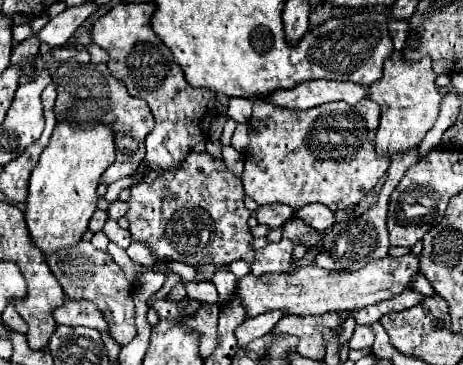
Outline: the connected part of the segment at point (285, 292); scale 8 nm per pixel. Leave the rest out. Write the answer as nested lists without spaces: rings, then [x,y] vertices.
[[[384,256],[368,262],[360,272],[332,272],[320,270],[316,266],[302,266],[298,270],[282,272],[282,274],[264,274],[264,278],[256,278],[254,274],[246,274],[238,280],[238,296],[246,310],[248,318],[254,318],[262,312],[280,310],[284,316],[308,316],[308,314],[326,314],[340,310],[360,310],[368,304],[376,304],[400,294],[408,288],[410,278],[418,272],[416,256]]]

